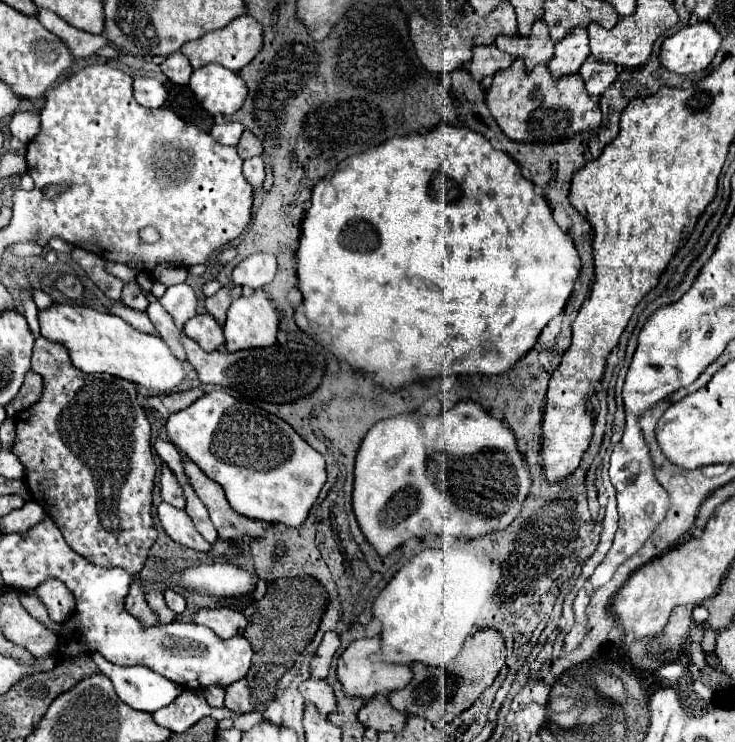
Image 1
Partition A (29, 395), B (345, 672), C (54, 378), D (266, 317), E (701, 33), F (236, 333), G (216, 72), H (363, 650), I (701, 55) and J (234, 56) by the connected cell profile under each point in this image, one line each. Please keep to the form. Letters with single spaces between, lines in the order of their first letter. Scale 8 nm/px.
A
B H
C
D F
E I
G
J

